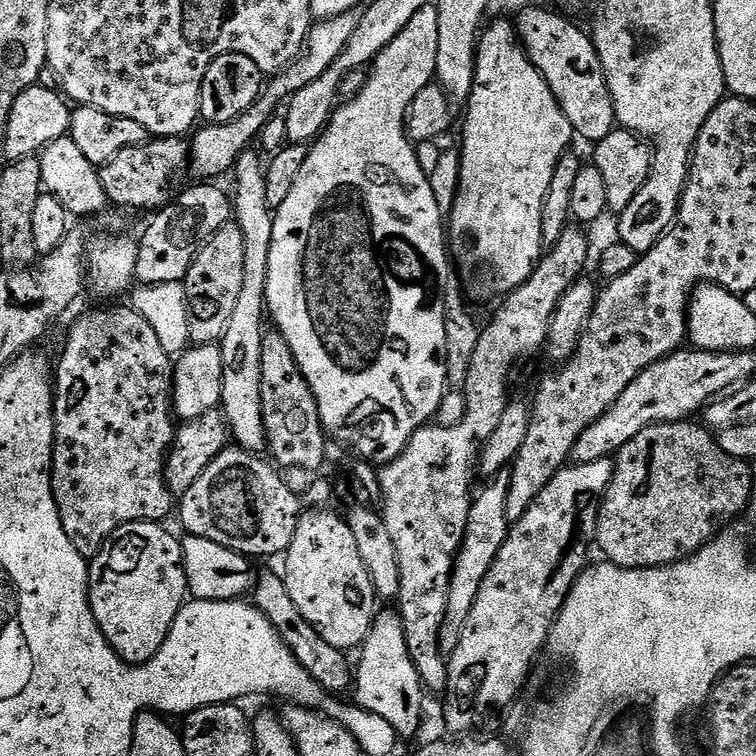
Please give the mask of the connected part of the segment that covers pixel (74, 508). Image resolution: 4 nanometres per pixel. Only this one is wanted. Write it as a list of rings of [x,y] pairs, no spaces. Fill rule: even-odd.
[[[131,306],[124,308],[100,308],[97,312],[88,312],[80,316],[72,324],[68,332],[68,341],[64,344],[64,353],[60,356],[60,365],[54,368],[54,415],[56,417],[56,441],[52,444],[52,493],[58,506],[58,514],[62,518],[62,530],[66,530],[66,538],[86,558],[91,558],[100,551],[105,540],[117,532],[124,524],[133,524],[139,520],[164,522],[174,512],[174,493],[168,489],[164,477],[164,467],[168,461],[168,453],[172,451],[172,442],[176,438],[177,425],[174,421],[172,407],[172,377],[174,360],[169,352],[162,350],[162,342],[158,342],[158,334],[150,327],[150,322],[142,318]]]

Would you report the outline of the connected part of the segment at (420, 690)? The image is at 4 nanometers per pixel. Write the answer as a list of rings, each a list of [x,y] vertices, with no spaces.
[[[377,611],[376,621],[370,634],[359,649],[360,665],[354,668],[355,703],[370,710],[370,714],[379,714],[394,726],[397,737],[412,736],[420,728],[420,719],[424,716],[424,696],[426,689],[420,683],[420,675],[410,658],[406,646],[406,630],[399,611]]]

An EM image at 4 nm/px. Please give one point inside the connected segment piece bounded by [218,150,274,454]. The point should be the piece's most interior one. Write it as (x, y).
(241, 348)

